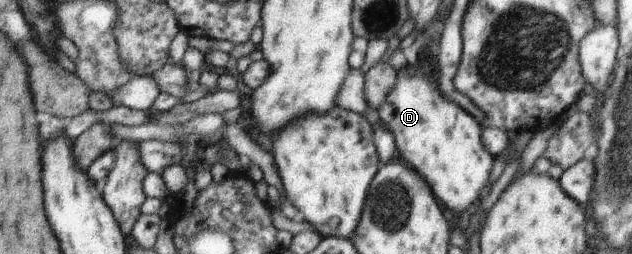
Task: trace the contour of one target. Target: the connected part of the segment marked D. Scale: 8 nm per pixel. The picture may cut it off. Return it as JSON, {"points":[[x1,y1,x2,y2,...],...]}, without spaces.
{"points":[[412,53,406,68,397,72,396,86,388,98,382,102,379,114,386,128,394,134,396,149,402,161,412,164,424,181,434,188,434,196,461,216,480,196,480,190,486,186,492,156,482,146,482,130,478,122,466,114,460,106,446,100,432,80,432,66,428,60,419,60]]}

